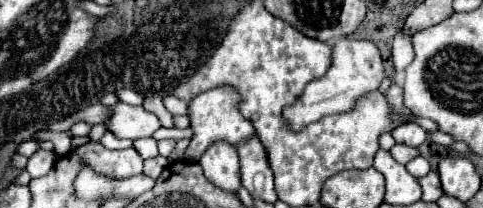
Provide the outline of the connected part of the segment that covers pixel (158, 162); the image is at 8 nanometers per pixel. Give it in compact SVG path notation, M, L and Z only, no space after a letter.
M153 157L153 159L147 159L147 161L145 161L145 169L143 169L143 173L149 175L151 179L157 179L159 173L161 173L167 165L169 165L169 161L167 161L165 157Z

